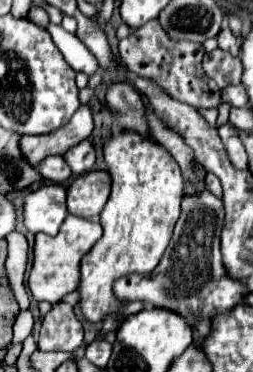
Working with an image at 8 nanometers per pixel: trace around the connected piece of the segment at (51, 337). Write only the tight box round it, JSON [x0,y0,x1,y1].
[39,303,83,352]

